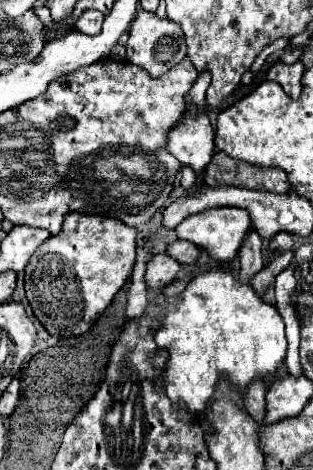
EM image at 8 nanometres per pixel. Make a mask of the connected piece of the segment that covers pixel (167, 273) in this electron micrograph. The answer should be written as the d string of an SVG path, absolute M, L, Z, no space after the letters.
M164 253L154 255L146 263L146 273L144 273L144 283L148 289L164 289L180 271L180 263Z

